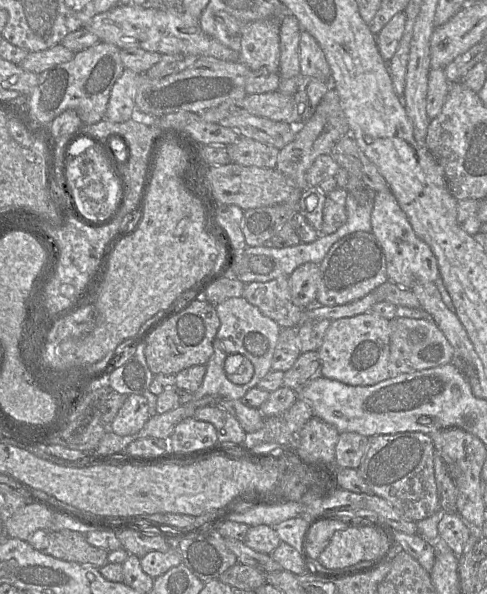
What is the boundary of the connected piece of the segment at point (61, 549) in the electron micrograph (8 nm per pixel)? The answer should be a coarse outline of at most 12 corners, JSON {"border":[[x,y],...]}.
{"border":[[48,531],[43,553],[54,558],[108,564],[108,551],[92,546],[85,534]]}

